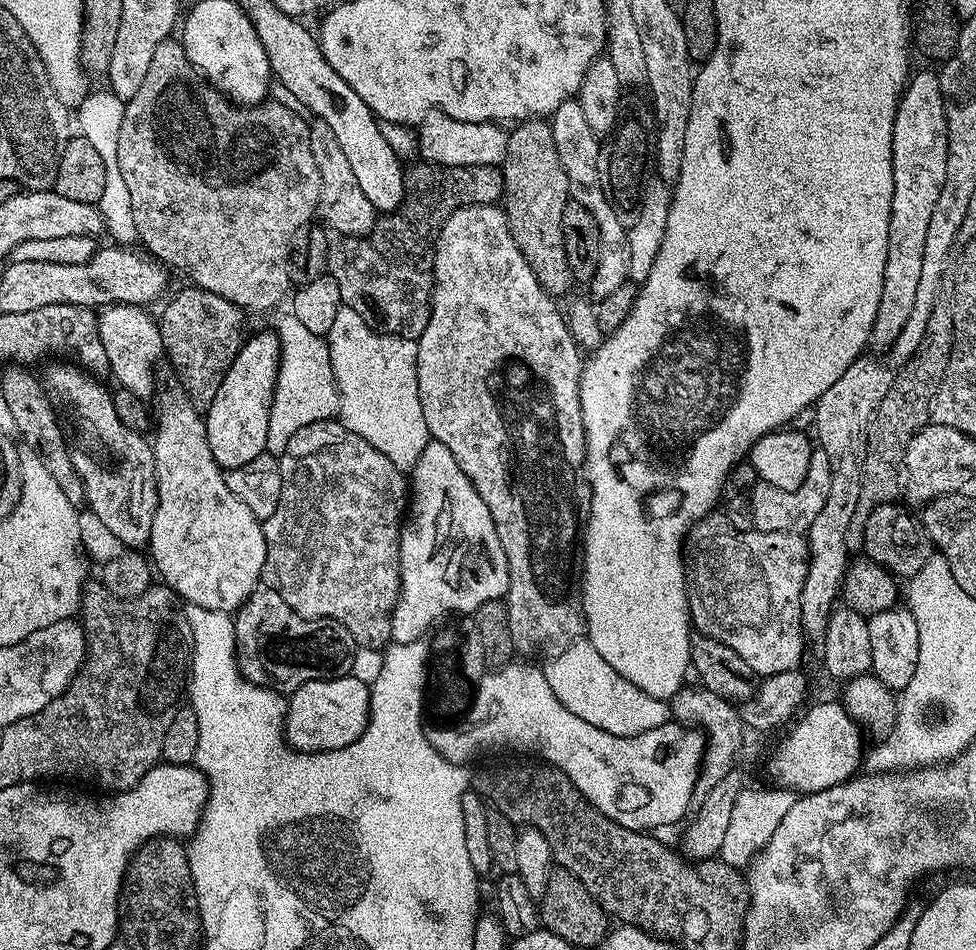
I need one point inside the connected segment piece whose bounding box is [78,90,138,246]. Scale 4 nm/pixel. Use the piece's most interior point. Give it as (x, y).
(101, 112)

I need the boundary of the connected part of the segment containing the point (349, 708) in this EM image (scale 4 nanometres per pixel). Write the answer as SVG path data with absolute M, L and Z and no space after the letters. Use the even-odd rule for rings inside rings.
M351 674L306 682L291 693L286 715L282 721L285 737L298 752L329 752L337 748L351 748L363 732L368 730L372 714L372 693L369 685L358 682Z

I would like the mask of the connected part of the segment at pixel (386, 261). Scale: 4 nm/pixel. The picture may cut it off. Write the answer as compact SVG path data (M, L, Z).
M419 162L404 177L404 203L391 213L392 228L377 223L366 238L337 235L328 242L327 275L338 282L343 307L358 310L377 332L420 339L432 313L432 289L436 282L436 240L454 210L471 204L496 204L504 195L504 173L491 164L446 168Z

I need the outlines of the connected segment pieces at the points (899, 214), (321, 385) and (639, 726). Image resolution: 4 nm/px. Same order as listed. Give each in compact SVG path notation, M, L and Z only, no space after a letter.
M935 71L920 72L909 79L896 107L892 135L892 173L894 194L890 210L890 230L886 250L886 270L882 278L882 302L872 327L871 347L891 349L899 340L914 298L918 298L918 281L922 278L922 262L926 250L926 229L934 215L938 190L946 182L946 110L940 89L940 78Z
M285 314L274 325L274 331L280 337L280 369L276 375L276 392L272 395L267 451L279 454L302 426L331 420L337 415L338 393L325 337L310 334L310 330L291 314Z
M587 642L572 644L566 654L558 654L558 658L551 660L550 683L560 707L570 710L570 714L578 714L578 718L590 722L590 726L600 726L607 732L637 736L665 723L665 701L655 700L650 694L640 692L638 686L624 683Z

